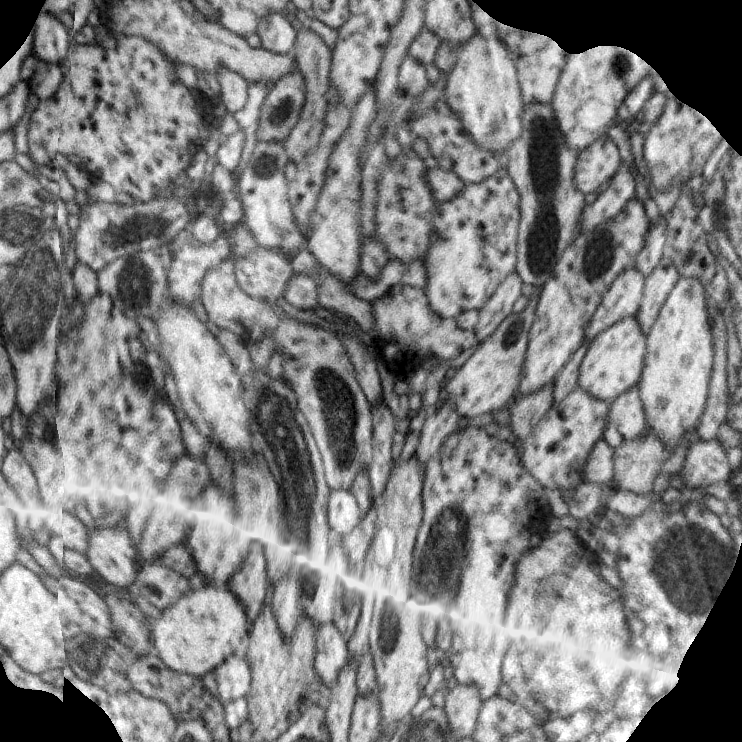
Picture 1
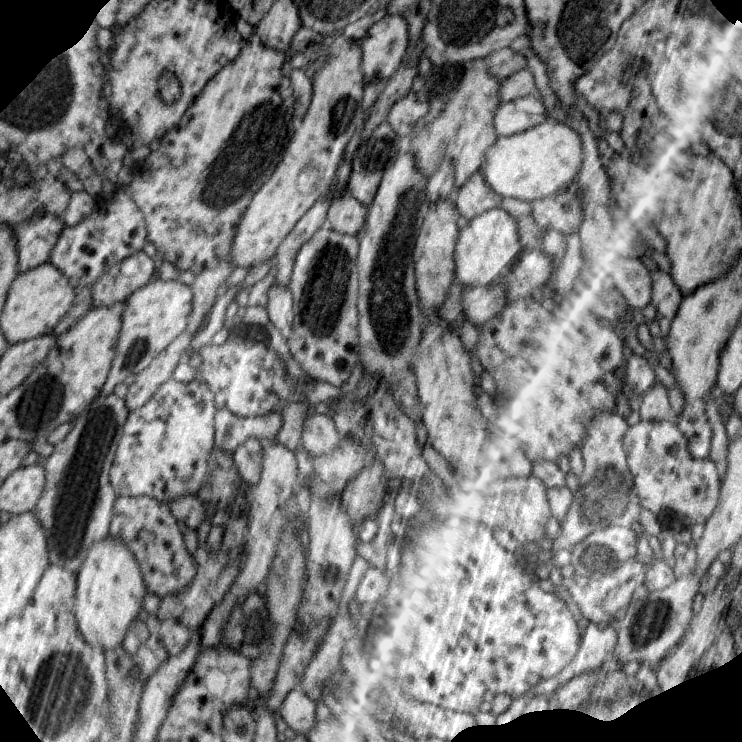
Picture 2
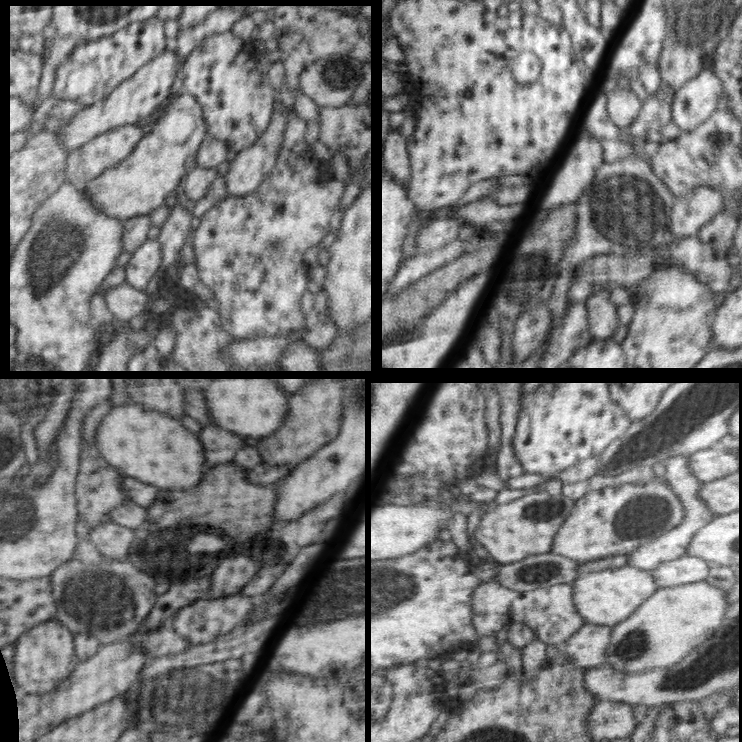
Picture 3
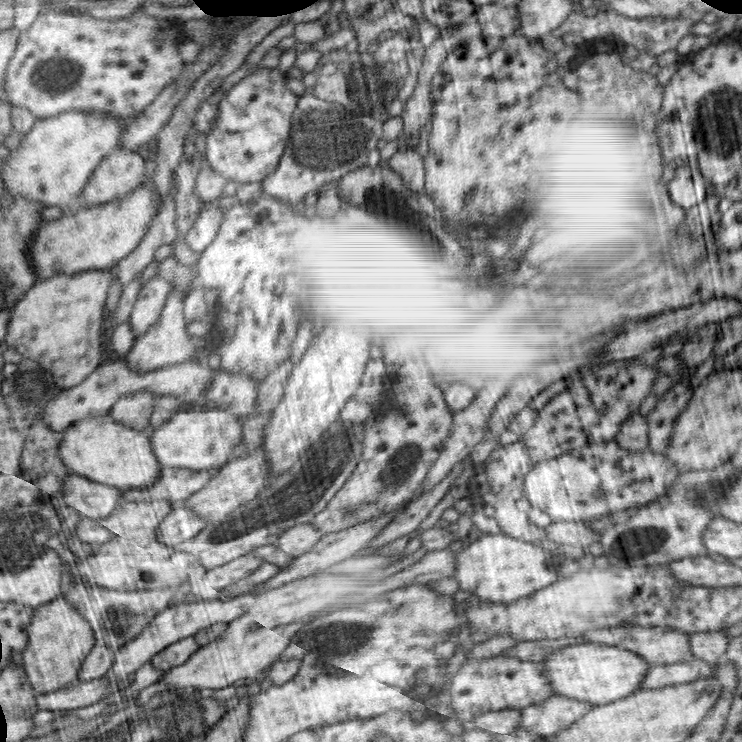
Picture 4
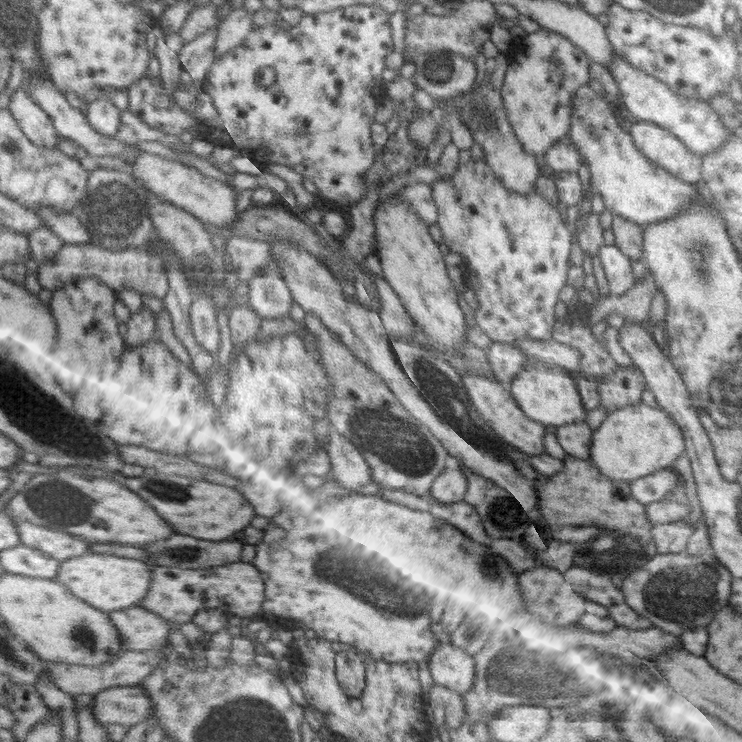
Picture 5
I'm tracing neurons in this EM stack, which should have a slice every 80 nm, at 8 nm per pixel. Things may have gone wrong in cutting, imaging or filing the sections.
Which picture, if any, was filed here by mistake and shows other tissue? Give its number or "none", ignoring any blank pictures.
none

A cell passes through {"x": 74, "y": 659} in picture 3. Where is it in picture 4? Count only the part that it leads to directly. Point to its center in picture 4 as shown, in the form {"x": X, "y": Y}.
{"x": 61, "y": 636}

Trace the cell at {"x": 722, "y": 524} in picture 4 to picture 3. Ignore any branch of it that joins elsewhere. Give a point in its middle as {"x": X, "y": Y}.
{"x": 709, "y": 465}

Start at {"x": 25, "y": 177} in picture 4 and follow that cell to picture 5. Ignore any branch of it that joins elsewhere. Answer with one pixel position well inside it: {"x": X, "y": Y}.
{"x": 692, "y": 122}

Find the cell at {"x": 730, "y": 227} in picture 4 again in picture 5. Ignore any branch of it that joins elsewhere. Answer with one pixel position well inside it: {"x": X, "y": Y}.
{"x": 35, "y": 125}

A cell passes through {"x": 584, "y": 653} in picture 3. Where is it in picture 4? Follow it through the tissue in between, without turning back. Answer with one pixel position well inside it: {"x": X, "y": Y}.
{"x": 551, "y": 717}

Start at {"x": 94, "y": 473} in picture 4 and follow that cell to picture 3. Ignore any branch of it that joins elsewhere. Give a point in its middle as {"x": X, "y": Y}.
{"x": 150, "y": 447}

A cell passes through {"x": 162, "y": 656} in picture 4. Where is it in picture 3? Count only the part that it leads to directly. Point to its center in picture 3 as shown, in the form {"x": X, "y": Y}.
{"x": 206, "y": 620}

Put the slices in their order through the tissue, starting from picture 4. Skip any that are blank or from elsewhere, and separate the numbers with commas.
4, 1, 2, 5, 3

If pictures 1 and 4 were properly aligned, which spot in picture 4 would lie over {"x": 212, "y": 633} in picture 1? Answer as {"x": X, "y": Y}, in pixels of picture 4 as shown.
{"x": 126, "y": 468}

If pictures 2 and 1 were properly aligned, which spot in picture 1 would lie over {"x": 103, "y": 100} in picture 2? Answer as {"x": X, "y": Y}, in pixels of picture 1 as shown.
{"x": 615, "y": 572}

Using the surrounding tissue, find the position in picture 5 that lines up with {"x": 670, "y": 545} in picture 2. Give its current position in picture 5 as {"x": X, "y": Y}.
{"x": 503, "y": 30}

